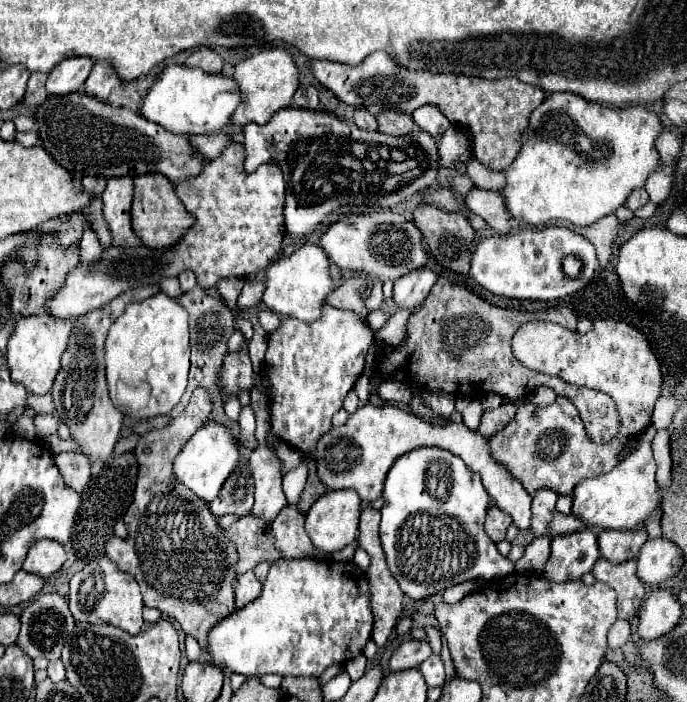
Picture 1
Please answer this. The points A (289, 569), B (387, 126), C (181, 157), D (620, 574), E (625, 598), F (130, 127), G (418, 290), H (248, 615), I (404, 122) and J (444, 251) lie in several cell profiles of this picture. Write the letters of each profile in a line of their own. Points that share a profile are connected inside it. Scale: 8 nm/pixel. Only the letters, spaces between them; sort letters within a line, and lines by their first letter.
A H
B I
C F
D E
G
J

